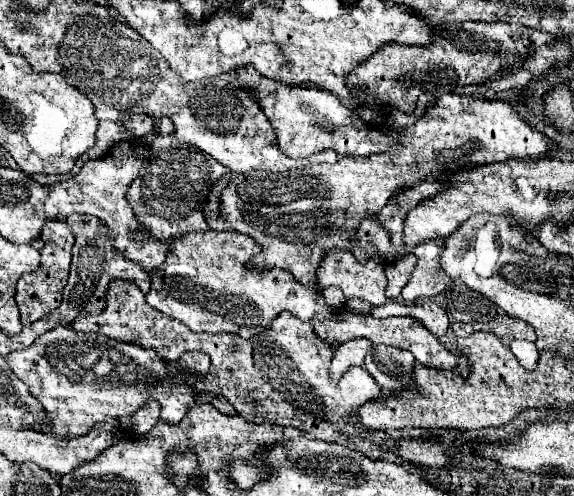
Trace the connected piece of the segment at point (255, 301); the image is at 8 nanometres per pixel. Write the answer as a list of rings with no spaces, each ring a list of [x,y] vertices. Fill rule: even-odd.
[[[186,232],[176,236],[172,252],[168,252],[160,272],[150,276],[152,288],[146,302],[162,314],[180,320],[192,332],[232,332],[242,338],[252,338],[262,328],[268,328],[280,310],[292,312],[302,322],[308,322],[322,340],[332,344],[352,338],[370,338],[372,344],[390,344],[410,350],[414,358],[430,368],[456,368],[456,356],[450,354],[432,332],[416,318],[372,318],[348,314],[344,308],[330,308],[320,290],[304,288],[288,270],[248,270],[244,264],[260,250],[260,246],[240,232]]]

